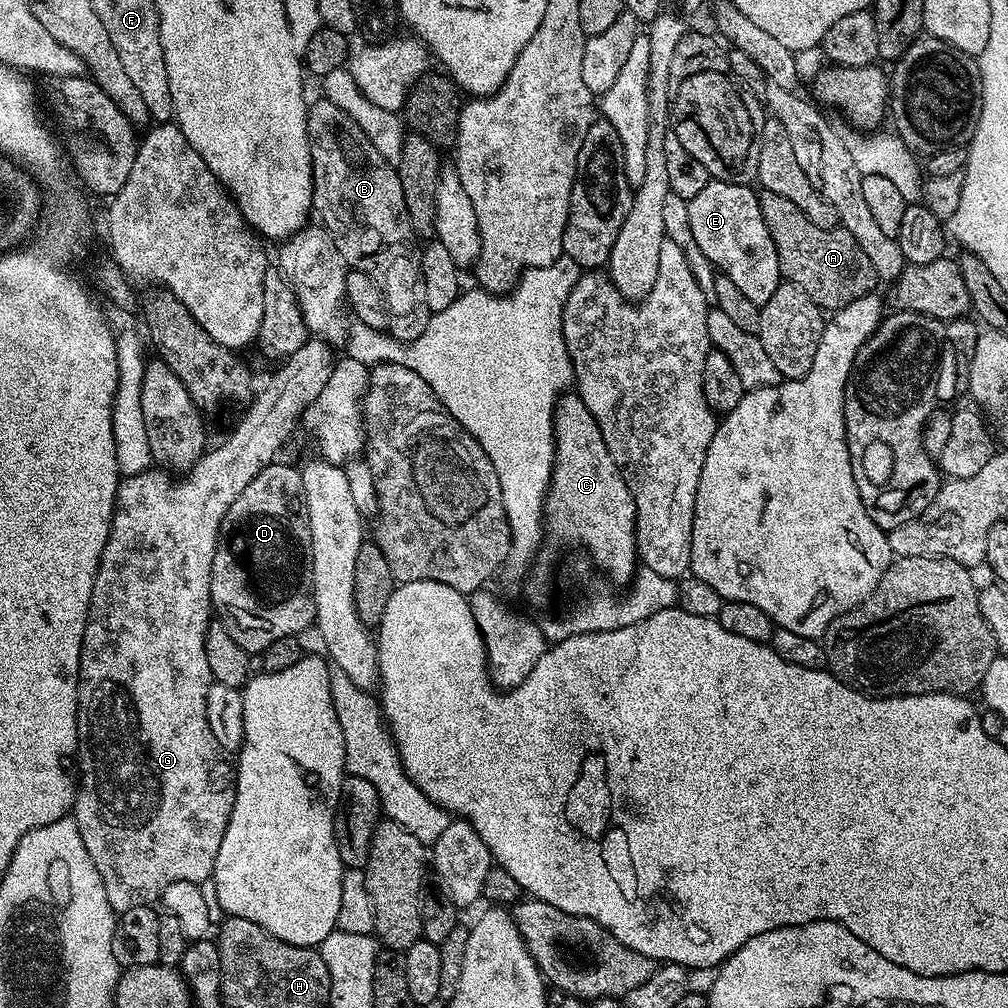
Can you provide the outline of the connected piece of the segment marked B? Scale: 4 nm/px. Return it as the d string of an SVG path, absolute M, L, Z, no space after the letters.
M317 98L308 104L306 134L312 163L312 212L320 215L319 223L330 234L345 265L378 282L388 315L388 335L401 342L418 338L418 334L426 330L432 312L426 306L426 282L422 282L418 237L412 229L410 214L406 214L406 198L402 198L402 182L395 167L370 146L370 138L358 130L350 114L338 110L338 106L329 100Z

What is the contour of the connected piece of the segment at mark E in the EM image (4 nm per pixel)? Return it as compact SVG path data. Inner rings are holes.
M709 179L706 190L694 194L694 198L687 201L689 208L690 231L698 249L712 263L719 275L731 278L738 285L738 290L750 298L750 302L761 305L770 302L774 290L782 283L780 267L778 266L778 250L774 250L774 242L770 238L770 230L762 218L759 195L751 192L748 184L732 184L728 180Z

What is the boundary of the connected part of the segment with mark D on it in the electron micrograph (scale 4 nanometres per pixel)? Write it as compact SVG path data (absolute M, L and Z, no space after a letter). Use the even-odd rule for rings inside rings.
M273 462L264 467L250 482L250 486L246 486L246 490L242 490L242 494L238 494L238 498L234 498L234 502L230 502L230 510L226 510L224 520L220 523L220 537L214 550L214 566L210 566L212 606L213 609L220 611L221 608L224 611L221 616L219 613L218 623L226 626L230 638L234 638L234 642L238 642L238 646L242 646L242 650L246 650L250 654L264 652L266 646L270 646L270 642L278 642L278 638L299 637L300 632L313 627L316 619L316 607L314 606L314 594L312 593L312 539L310 538L310 522L306 510L306 494L302 486L302 474L299 467L294 466L294 468L291 468L288 464L280 463Z

